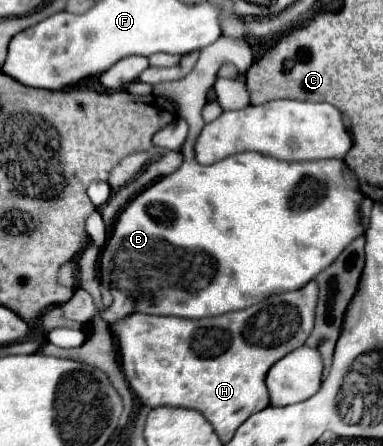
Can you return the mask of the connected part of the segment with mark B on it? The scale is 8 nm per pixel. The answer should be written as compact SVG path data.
M186 139L184 147L182 147L184 163L180 165L180 169L176 169L174 173L162 177L160 181L156 181L148 189L144 189L118 215L114 231L112 231L112 235L110 235L106 247L102 249L102 255L100 255L100 279L102 279L102 285L110 287L112 297L114 297L114 303L102 313L102 317L108 323L116 323L118 319L124 319L130 313L152 313L152 315L174 315L174 317L202 319L202 317L216 317L216 315L228 313L228 311L246 309L246 307L270 297L272 293L296 291L298 287L304 287L322 269L330 267L330 263L334 263L338 259L338 255L354 239L358 239L366 231L364 225L362 225L362 217L360 217L360 205L364 201L364 195L360 193L358 179L354 177L354 173L348 169L348 165L342 159L290 161L288 163L288 161L282 161L282 159L276 159L276 157L270 157L270 155L264 155L264 153L248 151L248 153L232 155L232 157L222 159L222 161L212 163L212 165L200 165L194 159L192 147L194 147L194 143L190 139Z

